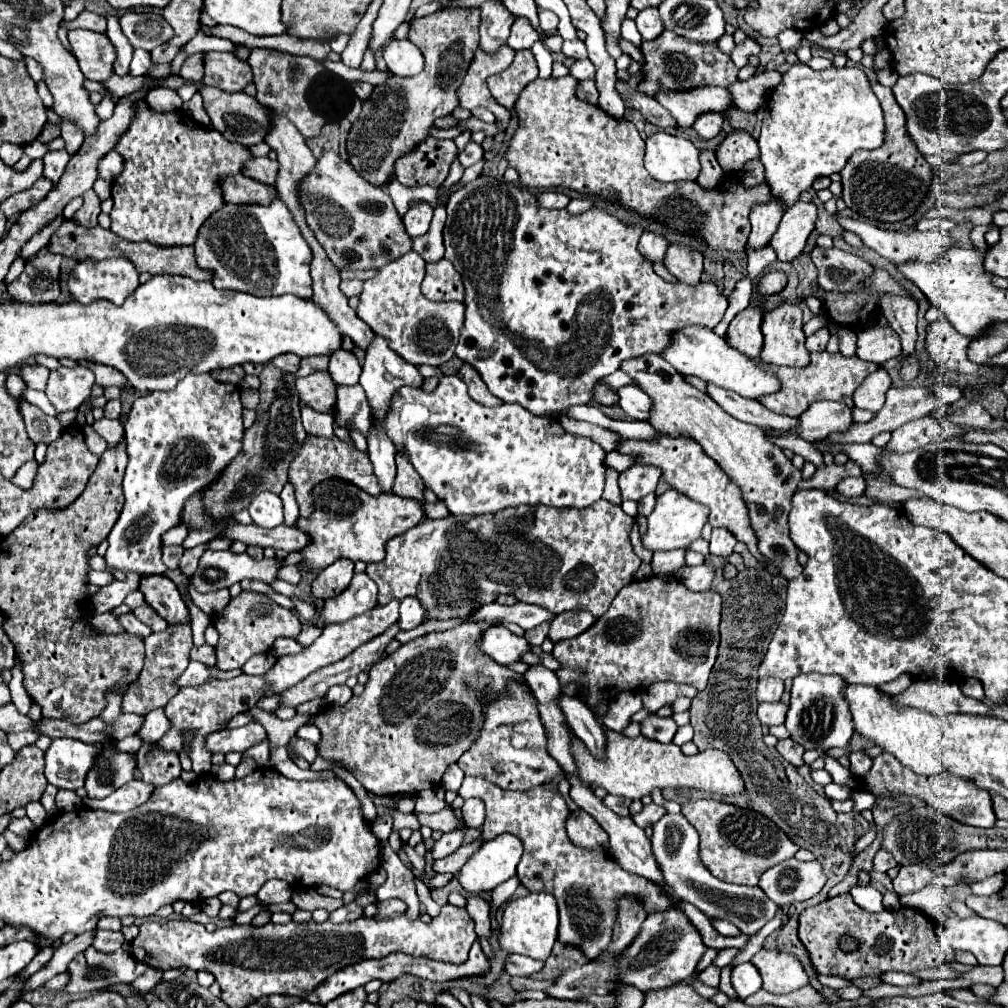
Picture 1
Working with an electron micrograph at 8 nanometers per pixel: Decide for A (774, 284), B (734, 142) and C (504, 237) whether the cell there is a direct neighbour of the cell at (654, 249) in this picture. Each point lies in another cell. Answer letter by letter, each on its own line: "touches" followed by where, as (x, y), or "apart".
A: apart
B: apart
C: touches (640, 250)

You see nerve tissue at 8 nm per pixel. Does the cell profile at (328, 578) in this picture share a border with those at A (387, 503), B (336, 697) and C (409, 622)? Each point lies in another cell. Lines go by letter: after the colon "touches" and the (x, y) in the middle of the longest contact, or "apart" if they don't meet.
A: touches (335, 561)
B: apart
C: apart

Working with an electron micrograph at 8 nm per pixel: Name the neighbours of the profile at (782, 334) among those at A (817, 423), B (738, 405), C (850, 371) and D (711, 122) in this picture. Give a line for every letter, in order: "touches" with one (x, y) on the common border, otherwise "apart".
A: apart
B: apart
C: touches (789, 366)
D: apart

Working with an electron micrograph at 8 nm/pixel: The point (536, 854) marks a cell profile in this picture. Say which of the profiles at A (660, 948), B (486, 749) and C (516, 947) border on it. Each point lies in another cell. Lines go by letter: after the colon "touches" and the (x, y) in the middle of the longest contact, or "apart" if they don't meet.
A: touches (661, 911)
B: touches (501, 787)
C: touches (556, 905)

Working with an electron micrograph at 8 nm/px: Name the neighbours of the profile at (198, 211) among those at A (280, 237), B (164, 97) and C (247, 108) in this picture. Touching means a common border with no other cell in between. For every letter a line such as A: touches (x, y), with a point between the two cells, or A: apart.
A: touches (204, 221)
B: touches (159, 111)
C: touches (225, 137)

